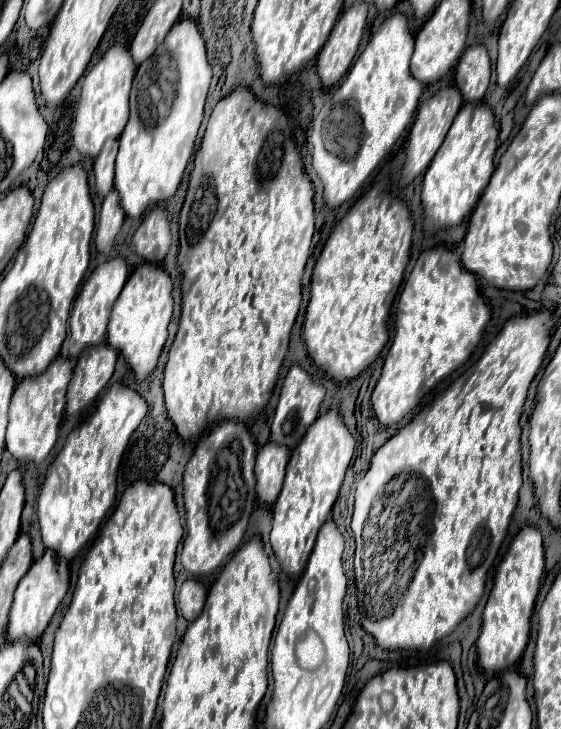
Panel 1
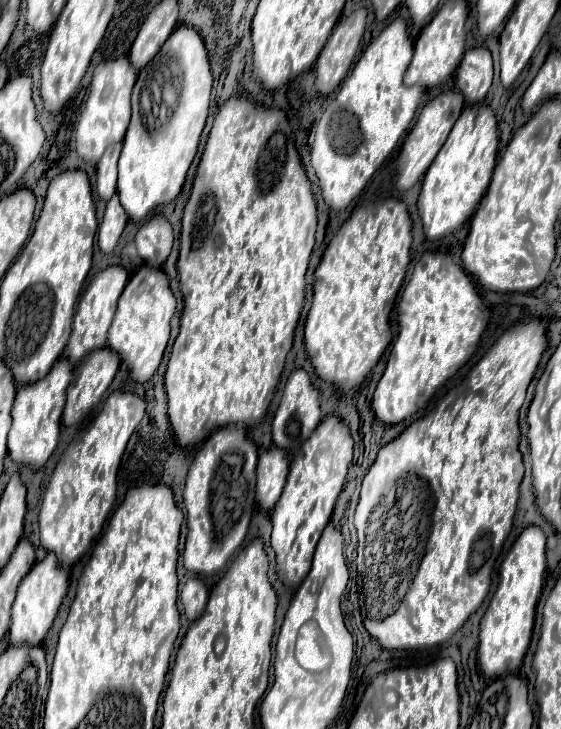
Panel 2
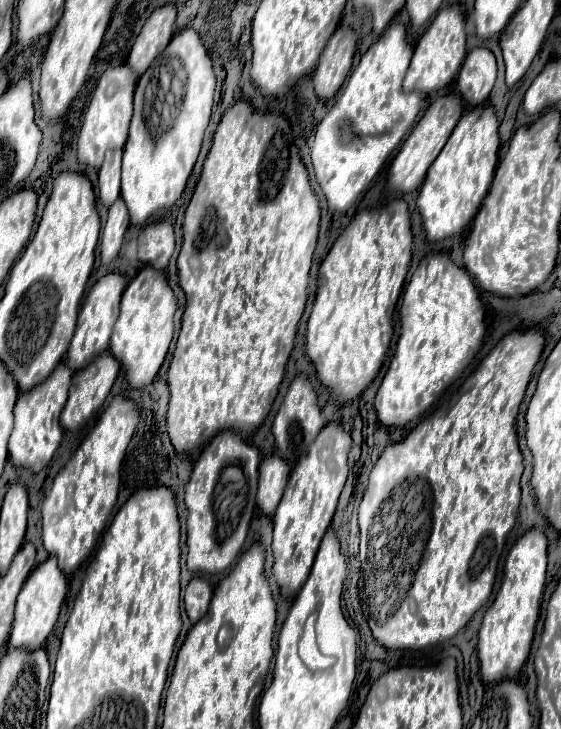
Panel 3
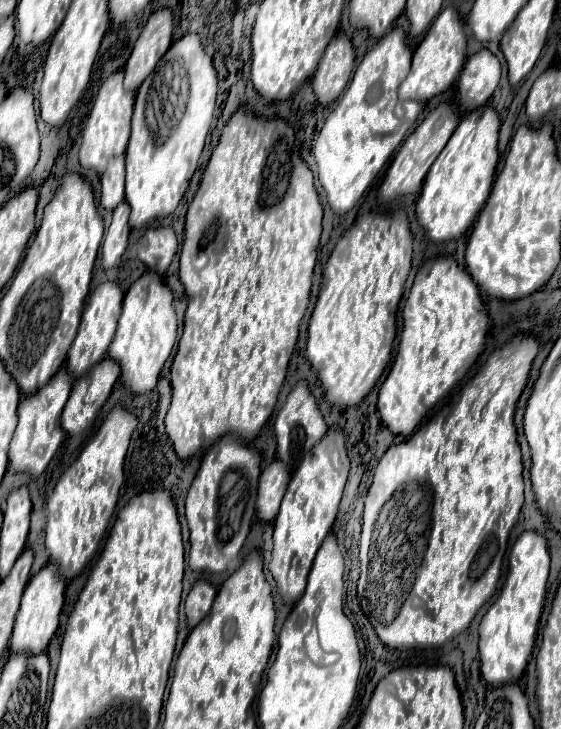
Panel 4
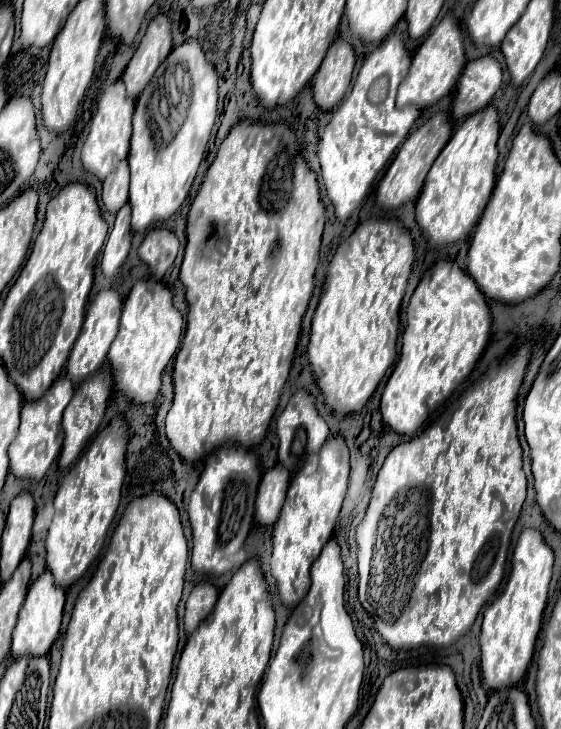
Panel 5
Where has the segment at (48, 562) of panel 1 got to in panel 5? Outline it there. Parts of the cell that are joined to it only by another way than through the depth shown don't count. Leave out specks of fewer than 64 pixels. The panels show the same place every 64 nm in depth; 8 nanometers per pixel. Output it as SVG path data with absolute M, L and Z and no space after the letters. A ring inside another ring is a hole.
M44 570L28 588L28 596L24 600L24 608L20 610L16 632L12 636L12 656L46 656L52 642L60 632L62 610L64 610L64 588L60 588L52 574Z

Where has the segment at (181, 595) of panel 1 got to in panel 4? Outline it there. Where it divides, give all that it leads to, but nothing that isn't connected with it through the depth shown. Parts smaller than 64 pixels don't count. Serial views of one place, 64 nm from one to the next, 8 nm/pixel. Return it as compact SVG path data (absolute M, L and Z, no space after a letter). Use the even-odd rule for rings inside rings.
M198 580L198 582L192 584L190 594L184 602L184 610L186 610L186 616L188 616L190 628L194 628L208 614L210 606L214 602L214 596L216 596L216 590L210 582Z

